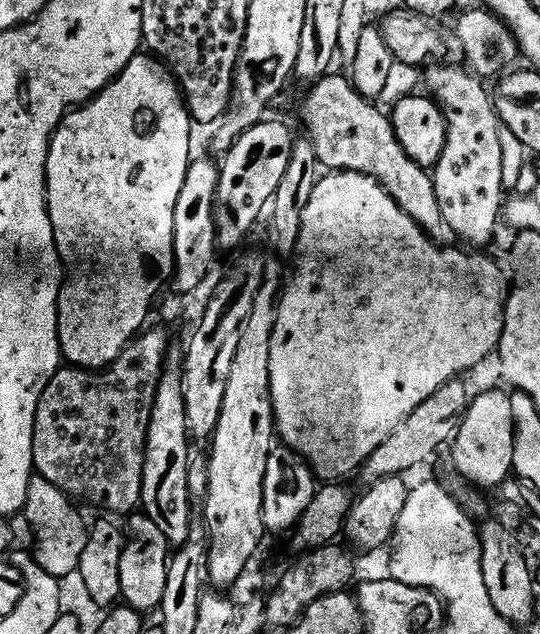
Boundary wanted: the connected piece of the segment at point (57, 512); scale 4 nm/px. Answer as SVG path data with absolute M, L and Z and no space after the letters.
M33 474L28 486L28 500L24 502L23 514L28 515L32 535L36 538L34 558L36 564L55 579L67 580L67 575L75 576L80 570L82 549L86 549L89 528L84 527L84 519L76 512L77 504L62 489L50 485L41 475Z

